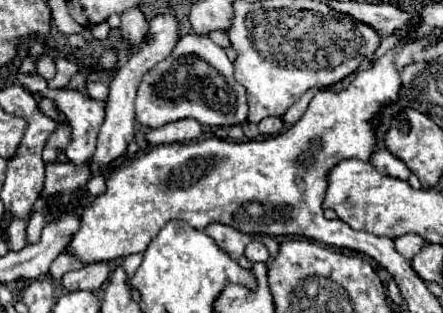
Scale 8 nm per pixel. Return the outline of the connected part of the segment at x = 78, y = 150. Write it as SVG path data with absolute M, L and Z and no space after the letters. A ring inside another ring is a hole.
M18 74L18 80L32 94L40 94L40 96L46 96L50 100L56 100L56 104L64 110L64 114L72 118L72 120L68 120L70 126L72 126L72 138L70 138L70 144L66 146L66 156L74 164L88 162L92 158L94 150L96 150L96 136L98 136L98 130L100 130L100 126L104 122L104 106L106 106L106 102L104 100L94 100L88 94L80 94L78 90L54 90L54 88L48 88L46 80L42 80L42 76L38 76L38 74L36 76Z

